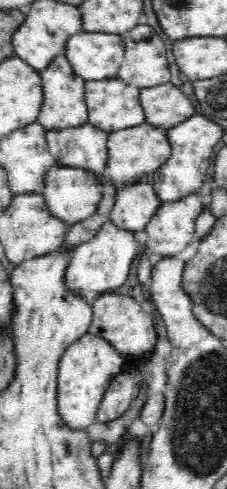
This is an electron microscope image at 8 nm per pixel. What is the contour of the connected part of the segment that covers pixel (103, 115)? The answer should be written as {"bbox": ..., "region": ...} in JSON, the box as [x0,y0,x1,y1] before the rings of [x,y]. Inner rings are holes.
{"bbox":[85,78,146,133],"region":[[[119,78],[85,81],[85,98],[88,110],[87,122],[105,132],[112,133],[146,122],[140,103],[140,88]]]}

